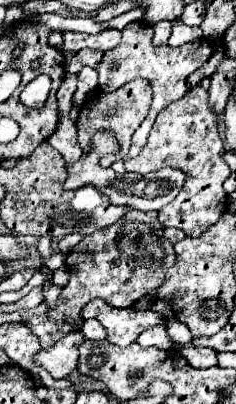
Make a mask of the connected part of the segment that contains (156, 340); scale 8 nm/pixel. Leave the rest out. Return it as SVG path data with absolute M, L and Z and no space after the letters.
M149 327L149 329L145 329L145 331L139 335L137 343L143 345L143 347L153 345L153 347L157 347L157 349L173 349L173 347L175 347L175 343L173 343L171 339L167 339L165 327Z

